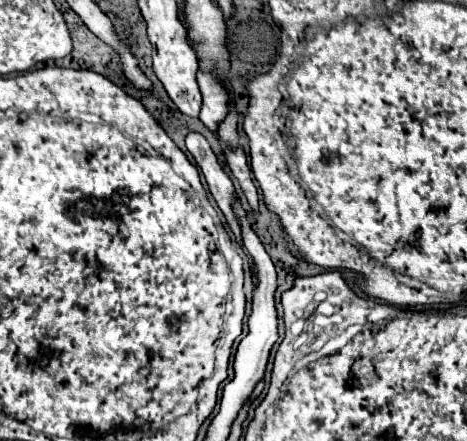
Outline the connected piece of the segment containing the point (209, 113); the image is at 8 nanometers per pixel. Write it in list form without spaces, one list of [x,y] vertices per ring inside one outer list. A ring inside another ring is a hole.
[[[198,68],[196,72],[196,80],[204,98],[202,104],[202,112],[200,112],[200,120],[202,124],[210,130],[210,132],[218,132],[218,124],[222,124],[222,120],[226,118],[226,112],[230,108],[230,90],[220,82],[218,76],[204,72],[202,68]]]

